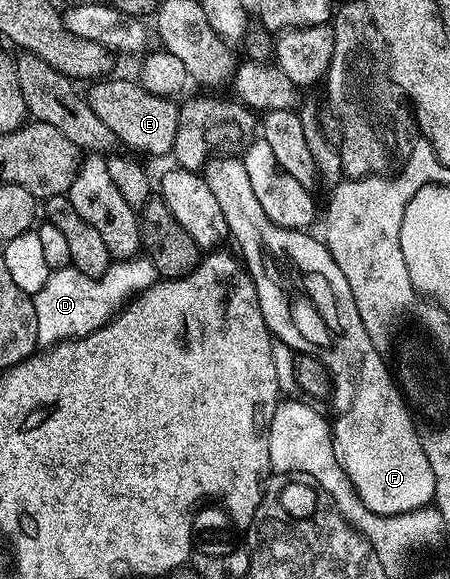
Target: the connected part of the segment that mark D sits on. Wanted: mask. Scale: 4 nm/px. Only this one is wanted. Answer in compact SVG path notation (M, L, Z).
M145 255L113 260L100 277L82 275L74 268L53 269L46 279L46 287L32 297L34 315L38 315L37 346L51 347L90 335L103 327L122 309L133 295L148 289L158 279L154 263Z

